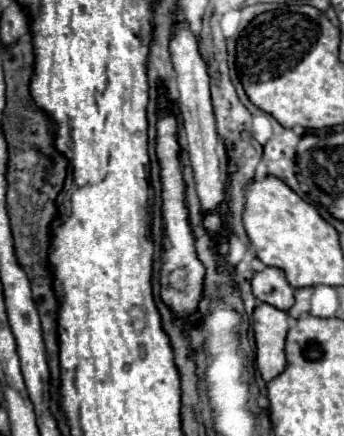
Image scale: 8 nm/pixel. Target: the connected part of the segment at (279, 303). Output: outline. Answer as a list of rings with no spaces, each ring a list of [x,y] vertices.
[[[266,267],[264,271],[252,277],[252,291],[260,301],[280,311],[288,311],[296,301],[294,289],[288,285],[284,271],[274,267]]]

